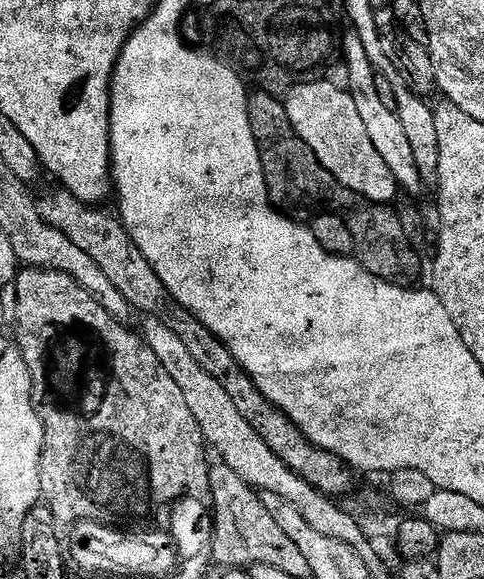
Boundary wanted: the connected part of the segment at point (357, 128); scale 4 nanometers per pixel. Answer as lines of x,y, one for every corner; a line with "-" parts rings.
320,80
301,84
287,91
285,105
293,128
301,136
301,140
305,140
305,144
317,156
319,163
343,185
344,190
358,194
361,198
371,196
373,200
394,203
397,198
395,195
395,190
397,191
396,180
391,175
391,169
387,167
385,160
381,160
381,152
377,152
377,148
373,148
373,140
369,140
369,132
365,130
365,123
361,120
361,112
357,112
355,97
344,87
342,90
341,87
334,86
333,83
327,81

